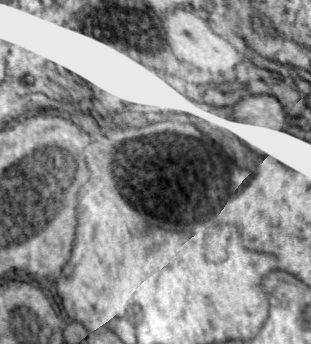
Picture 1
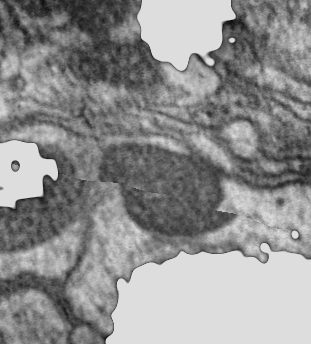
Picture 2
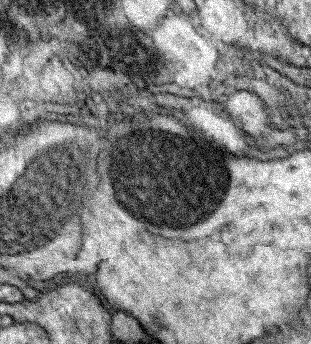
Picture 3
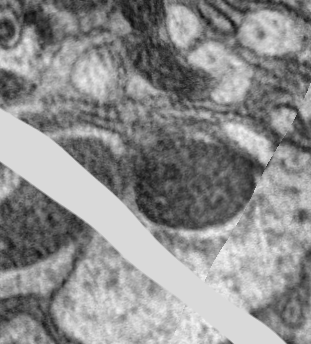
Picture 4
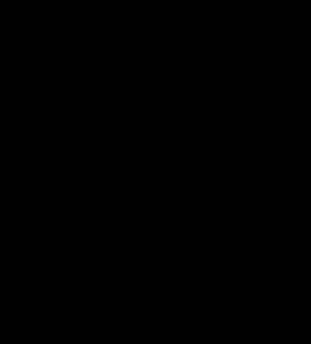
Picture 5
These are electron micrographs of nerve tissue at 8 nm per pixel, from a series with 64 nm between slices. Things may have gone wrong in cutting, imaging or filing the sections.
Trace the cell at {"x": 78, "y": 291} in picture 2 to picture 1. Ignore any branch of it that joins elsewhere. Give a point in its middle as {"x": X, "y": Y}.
{"x": 150, "y": 183}

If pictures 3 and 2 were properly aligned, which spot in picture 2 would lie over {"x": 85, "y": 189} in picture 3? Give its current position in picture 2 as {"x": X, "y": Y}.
{"x": 99, "y": 194}

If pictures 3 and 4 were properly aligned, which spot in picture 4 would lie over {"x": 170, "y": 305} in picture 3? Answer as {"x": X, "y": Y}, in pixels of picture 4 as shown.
{"x": 124, "y": 340}

